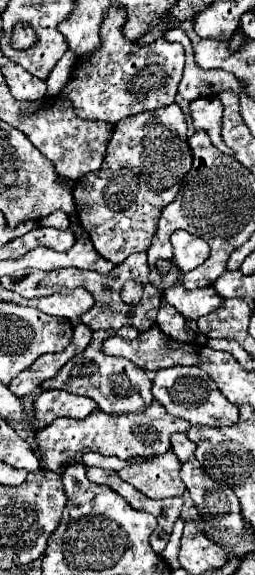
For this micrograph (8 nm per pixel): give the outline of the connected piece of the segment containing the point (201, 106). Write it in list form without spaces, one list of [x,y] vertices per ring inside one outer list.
[[[199,97],[189,103],[189,113],[193,119],[193,127],[197,131],[205,131],[211,143],[225,155],[233,155],[233,151],[223,143],[221,137],[221,117],[223,107],[217,97]]]

